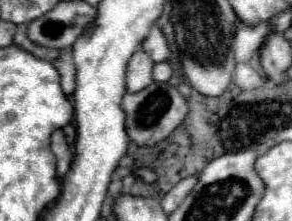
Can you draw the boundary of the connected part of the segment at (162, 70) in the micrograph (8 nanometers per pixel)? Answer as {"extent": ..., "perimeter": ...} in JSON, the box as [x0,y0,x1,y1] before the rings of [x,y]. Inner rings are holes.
{"extent":[153,63,171,83],"perimeter":[[[157,63],[155,67],[153,67],[153,79],[155,81],[159,81],[159,83],[165,83],[165,81],[169,81],[169,77],[171,77],[171,67],[169,67],[169,63]]]}

